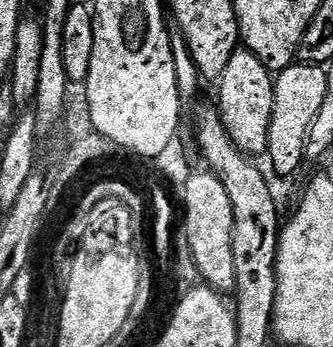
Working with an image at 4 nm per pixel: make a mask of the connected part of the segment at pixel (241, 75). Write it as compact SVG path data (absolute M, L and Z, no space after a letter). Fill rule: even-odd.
M237 49L233 57L229 57L229 65L225 65L223 78L218 80L219 103L217 110L223 118L229 137L239 150L259 157L267 150L269 141L269 125L273 117L273 101L275 100L275 81L272 72L256 55L246 49Z

